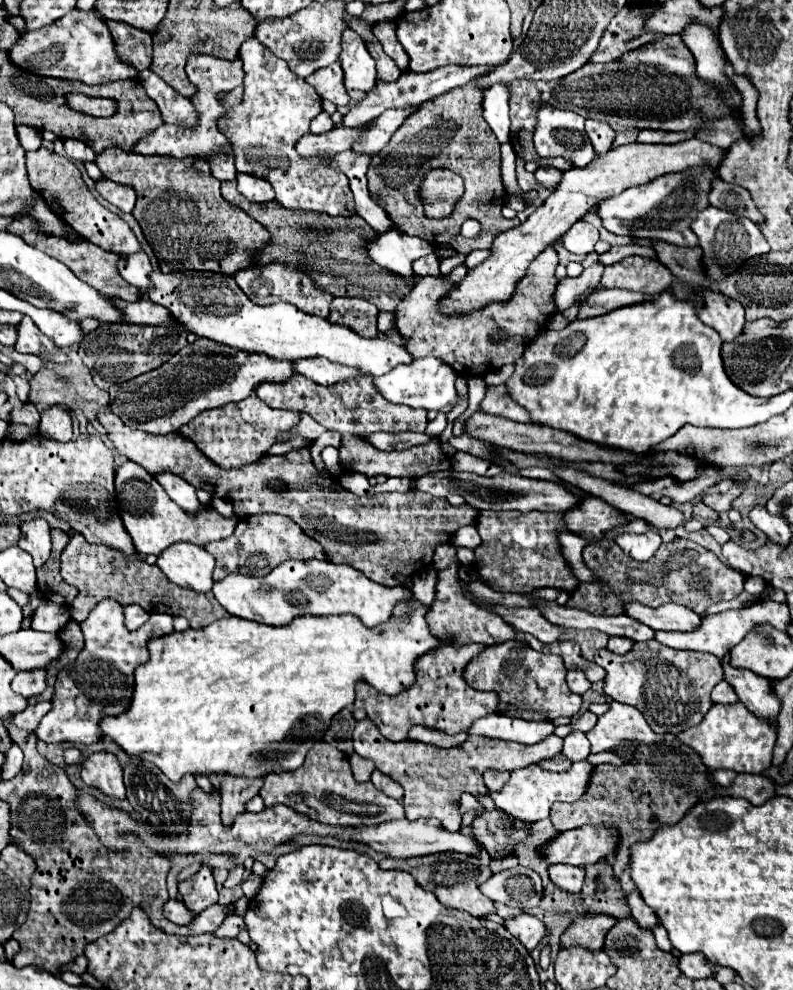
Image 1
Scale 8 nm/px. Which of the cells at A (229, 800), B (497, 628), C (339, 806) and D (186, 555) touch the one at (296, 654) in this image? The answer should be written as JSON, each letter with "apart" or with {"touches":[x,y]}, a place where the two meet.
{"A":{"touches":[242,775]},"B":{"touches":[429,627]},"C":{"touches":[300,766]},"D":"apart"}

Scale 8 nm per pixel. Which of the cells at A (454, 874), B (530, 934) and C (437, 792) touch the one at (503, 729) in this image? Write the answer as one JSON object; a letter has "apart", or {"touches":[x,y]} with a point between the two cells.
{"A":"apart","B":"apart","C":{"touches":[512,740]}}

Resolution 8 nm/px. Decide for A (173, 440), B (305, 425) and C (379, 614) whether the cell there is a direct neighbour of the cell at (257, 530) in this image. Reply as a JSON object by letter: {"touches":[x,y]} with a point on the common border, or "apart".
{"A":{"touches":[296,523]},"B":"apart","C":{"touches":[272,570]}}

